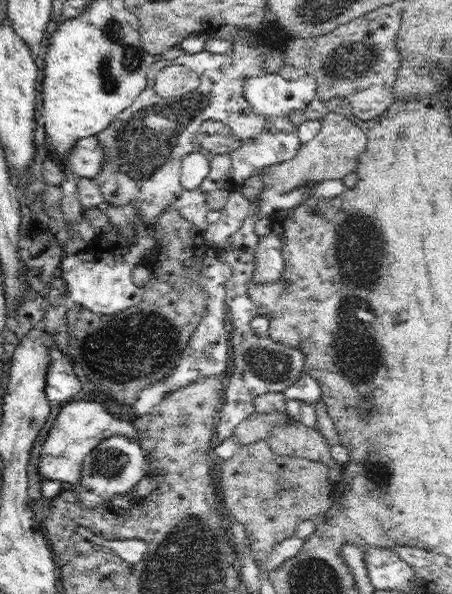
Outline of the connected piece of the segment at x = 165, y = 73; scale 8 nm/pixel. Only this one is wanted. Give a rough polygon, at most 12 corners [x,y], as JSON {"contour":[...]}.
{"contour":[[183,65],[163,66],[154,89],[161,98],[196,91],[198,74]]}

